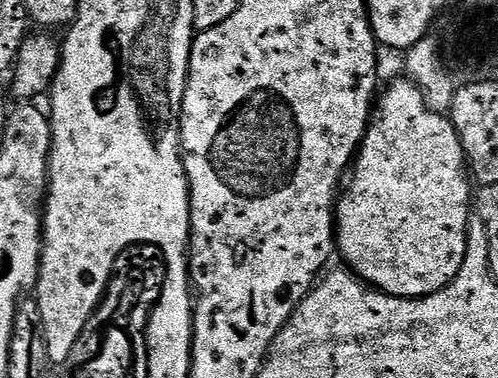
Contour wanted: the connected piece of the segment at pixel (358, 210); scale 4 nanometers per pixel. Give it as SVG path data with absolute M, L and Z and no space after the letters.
M412 80L393 82L389 87L380 91L375 102L375 109L369 119L369 126L365 129L365 138L361 141L361 148L351 167L347 178L347 185L338 197L335 207L335 246L339 251L346 267L357 277L396 298L426 298L434 294L453 280L465 259L465 249L469 239L469 219L471 217L471 178L467 173L467 159L465 149L459 140L457 130L452 121L444 113L437 113L429 106L425 98L425 91Z

